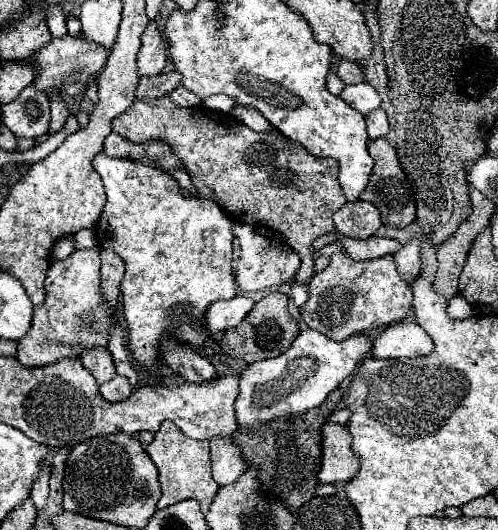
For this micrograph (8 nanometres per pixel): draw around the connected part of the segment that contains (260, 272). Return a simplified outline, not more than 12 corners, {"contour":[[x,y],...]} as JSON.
{"contour":[[235,222],[236,285],[262,291],[292,281],[292,247]]}

